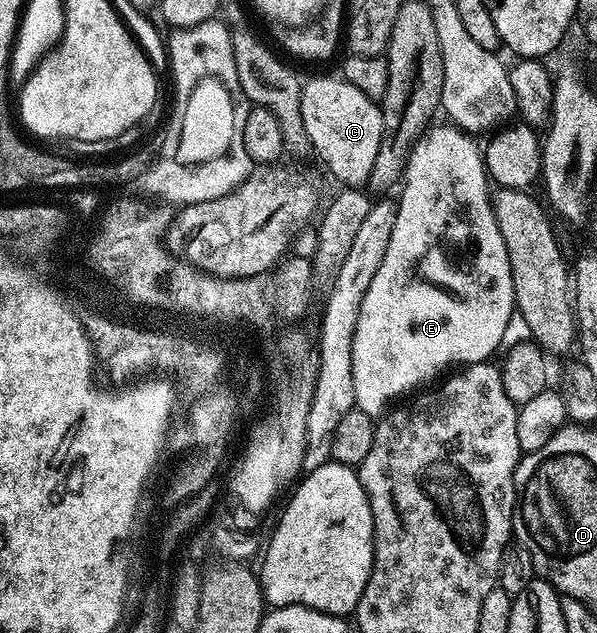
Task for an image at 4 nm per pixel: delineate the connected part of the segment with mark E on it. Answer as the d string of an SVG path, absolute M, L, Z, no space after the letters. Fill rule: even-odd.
M454 125L447 127L432 126L423 132L421 138L415 142L414 149L407 162L406 172L401 180L399 208L393 211L391 220L391 236L389 245L385 249L385 257L381 261L381 269L373 273L373 281L369 281L369 289L365 289L365 297L361 301L361 309L357 313L357 323L353 333L351 357L353 359L353 393L355 407L372 417L379 417L388 410L390 399L419 387L430 381L434 375L442 376L446 367L456 365L470 365L482 363L492 358L495 350L500 350L501 341L505 334L505 327L511 314L517 310L515 294L513 293L513 273L509 269L509 253L505 253L505 241L501 241L501 229L497 229L497 217L491 208L492 192L487 192L489 176L484 167L484 156L481 154L480 144L474 143L468 132L460 131Z

